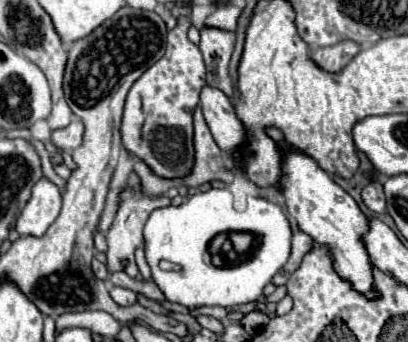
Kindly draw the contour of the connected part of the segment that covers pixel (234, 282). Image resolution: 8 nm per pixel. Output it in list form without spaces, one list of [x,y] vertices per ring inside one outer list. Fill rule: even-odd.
[[[210,189],[192,195],[178,207],[170,205],[164,209],[156,209],[146,221],[144,241],[146,241],[146,261],[152,269],[154,283],[164,291],[170,303],[180,303],[188,309],[200,305],[236,307],[256,301],[262,295],[262,289],[284,267],[290,255],[292,225],[288,213],[280,205],[264,197],[248,197],[246,209],[236,211],[234,197],[228,189]],[[232,231],[252,233],[256,237],[256,245],[252,245],[246,261],[240,261],[232,267],[216,267],[212,263],[210,241],[218,233]],[[160,259],[178,261],[184,267],[184,271],[182,273],[162,271],[158,267]]]

